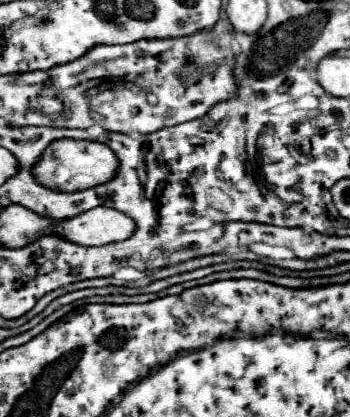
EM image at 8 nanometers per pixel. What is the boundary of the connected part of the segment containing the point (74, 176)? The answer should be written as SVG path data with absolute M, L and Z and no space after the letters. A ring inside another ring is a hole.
M62 138L48 144L48 148L38 158L36 166L32 166L32 176L36 178L36 182L40 182L50 190L78 192L78 190L86 190L96 184L108 182L116 174L116 170L118 170L118 158L106 144Z

